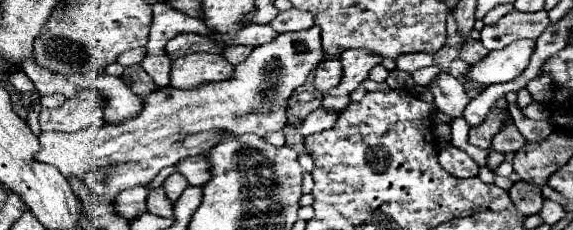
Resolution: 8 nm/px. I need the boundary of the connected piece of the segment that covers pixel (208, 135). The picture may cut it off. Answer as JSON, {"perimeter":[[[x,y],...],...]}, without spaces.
{"perimeter":[[[318,25],[306,31],[278,35],[270,43],[254,47],[226,81],[204,83],[194,89],[176,89],[170,85],[154,89],[134,119],[118,125],[106,123],[98,131],[90,127],[76,133],[40,133],[42,151],[36,159],[58,167],[64,177],[74,175],[82,179],[92,193],[108,201],[116,211],[118,193],[136,185],[148,185],[164,167],[176,165],[184,157],[204,153],[214,143],[218,135],[216,129],[234,135],[254,133],[258,137],[280,131],[286,125],[288,97],[306,81],[322,57]]]}

